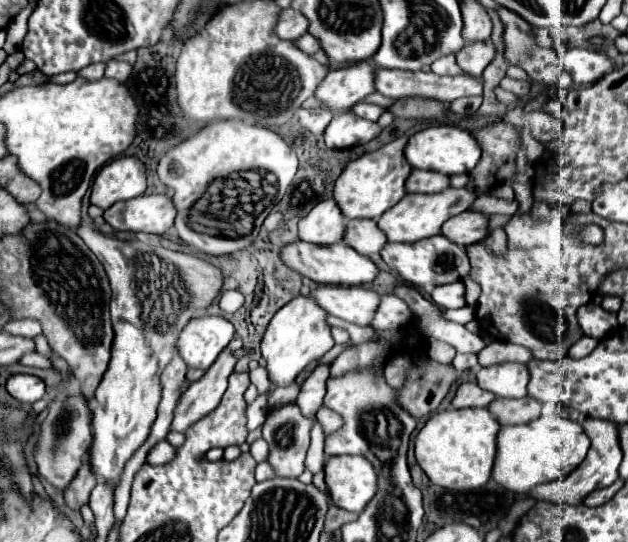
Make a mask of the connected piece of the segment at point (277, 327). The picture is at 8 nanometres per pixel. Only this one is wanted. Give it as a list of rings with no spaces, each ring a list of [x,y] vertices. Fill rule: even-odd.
[[[304,295],[294,297],[272,317],[260,345],[260,351],[268,363],[268,373],[272,381],[276,381],[278,385],[290,385],[302,369],[316,363],[326,351],[334,347],[334,339],[330,333],[332,327],[328,325],[326,317],[328,313],[314,299]]]

